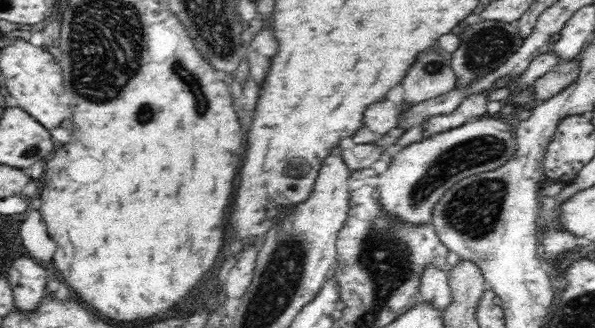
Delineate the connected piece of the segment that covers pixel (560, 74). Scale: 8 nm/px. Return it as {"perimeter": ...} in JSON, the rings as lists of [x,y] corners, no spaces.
{"perimeter":[[[578,56],[571,63],[559,61],[549,73],[545,73],[545,75],[537,79],[534,85],[535,97],[545,102],[561,93],[568,85],[571,85],[578,74],[579,60]]]}

